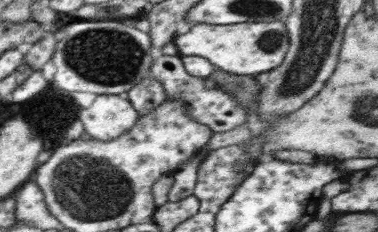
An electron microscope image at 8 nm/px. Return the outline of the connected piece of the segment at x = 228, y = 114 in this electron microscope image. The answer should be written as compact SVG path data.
M156 55L149 74L156 82L160 82L159 86L164 90L166 99L174 97L178 98L180 102L184 102L184 105L187 106L187 113L192 116L192 120L207 125L213 133L232 130L246 119L244 108L240 108L240 104L236 100L233 100L222 90L206 87L204 79L190 76L180 64L180 58L176 58L176 56Z

